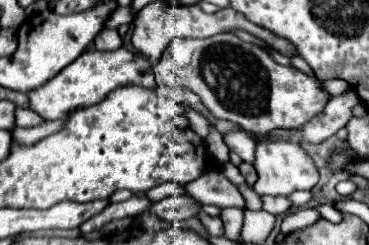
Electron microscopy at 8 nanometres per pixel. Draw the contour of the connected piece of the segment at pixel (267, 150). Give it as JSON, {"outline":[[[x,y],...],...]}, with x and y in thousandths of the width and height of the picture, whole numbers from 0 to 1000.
{"outline":[[[691,547],[696,596],[691,596],[691,694],[696,694],[696,743],[686,751],[686,776],[713,800],[713,792],[740,792],[740,800],[783,800],[799,776],[843,776],[859,735],[864,702],[843,637],[816,604],[816,588],[783,580],[783,571],[745,571],[724,547]]]}

